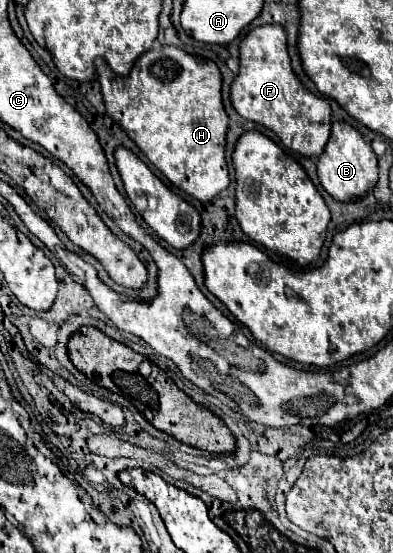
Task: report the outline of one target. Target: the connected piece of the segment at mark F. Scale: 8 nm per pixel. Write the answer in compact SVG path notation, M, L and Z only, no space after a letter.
M268 24L254 28L240 42L240 72L232 82L230 100L234 110L278 134L282 144L302 156L320 156L328 136L332 110L324 98L314 96L296 78L288 56L288 34L284 26Z

